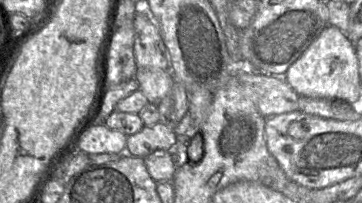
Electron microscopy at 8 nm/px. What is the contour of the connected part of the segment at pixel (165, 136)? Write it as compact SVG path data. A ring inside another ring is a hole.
M163 123L144 126L138 133L127 137L125 154L145 158L156 150L171 150L176 143L174 129Z

